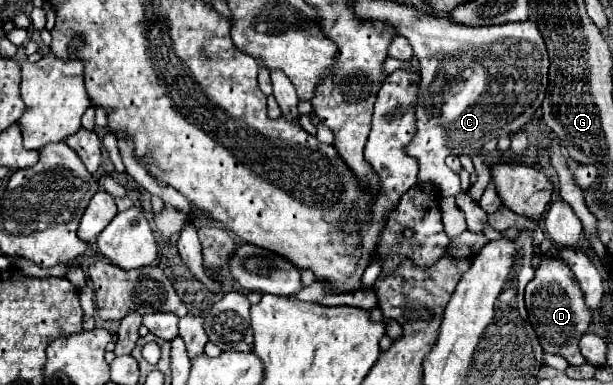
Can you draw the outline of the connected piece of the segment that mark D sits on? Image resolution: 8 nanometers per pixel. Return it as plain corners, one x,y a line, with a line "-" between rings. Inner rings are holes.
539,251
539,267
535,269
535,277
527,283
525,305
543,351
557,353
565,357
571,365
583,365
585,359
581,359
577,343
591,323
591,311
585,305
583,293
573,277
573,271
565,261
547,257

